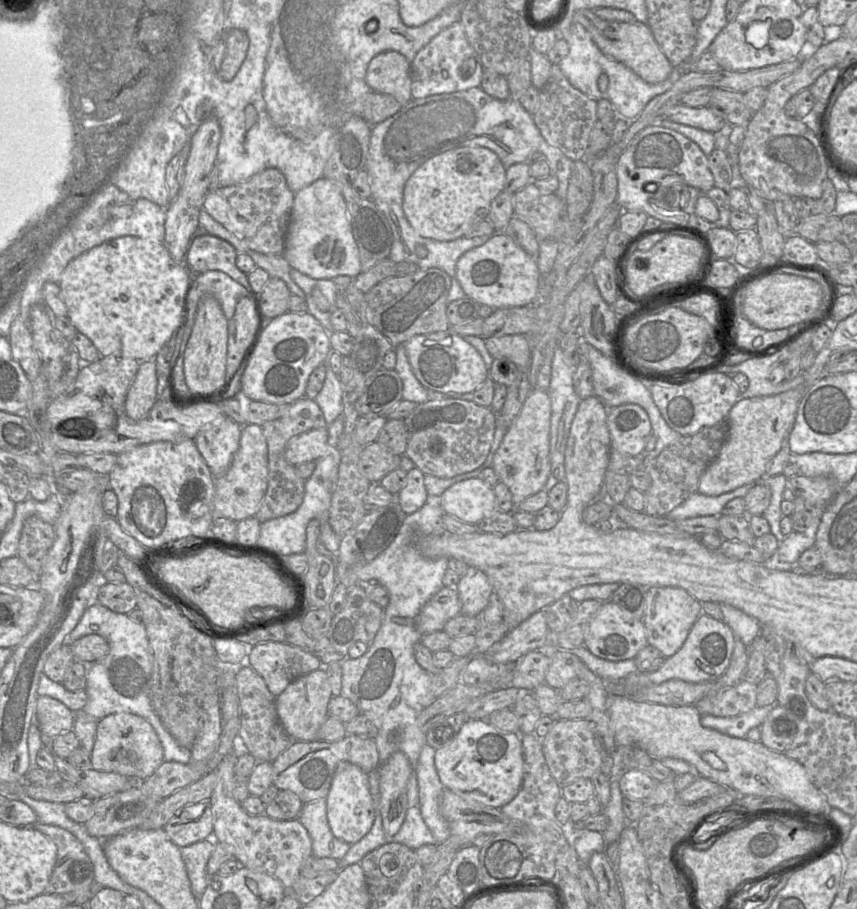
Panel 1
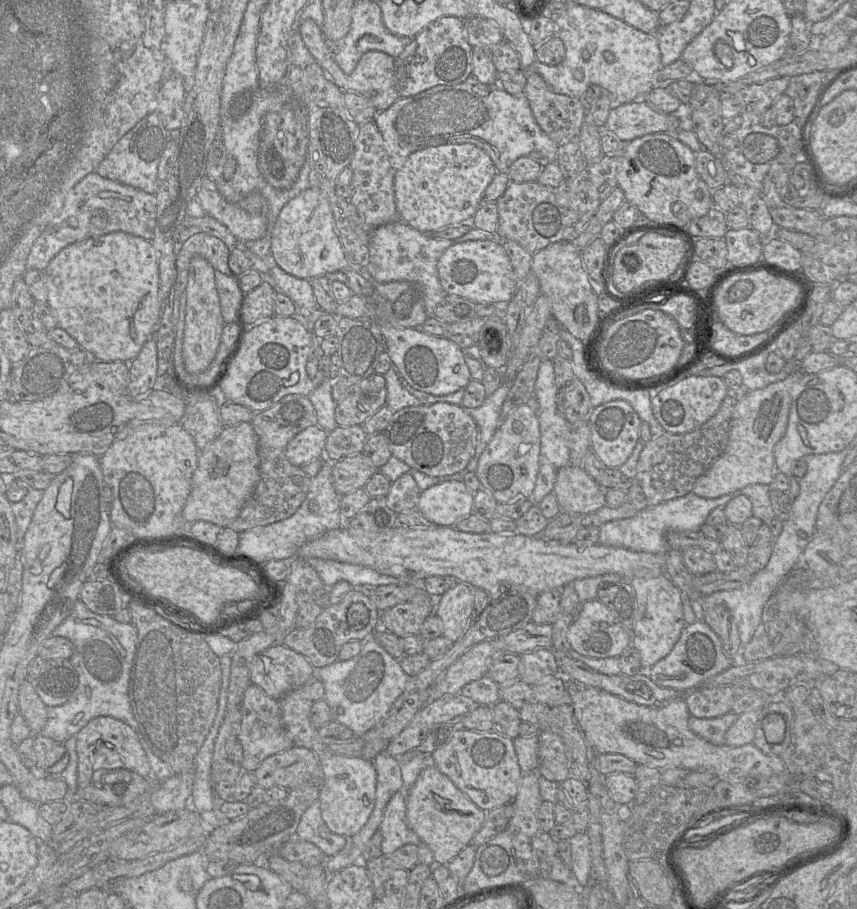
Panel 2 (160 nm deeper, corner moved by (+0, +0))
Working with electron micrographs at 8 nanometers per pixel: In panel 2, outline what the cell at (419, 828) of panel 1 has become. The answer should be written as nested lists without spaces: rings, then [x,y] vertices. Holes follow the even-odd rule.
[[[406,790],[397,792],[389,800],[378,830],[382,834],[383,855],[389,855],[406,844],[419,847],[420,839],[406,822]]]

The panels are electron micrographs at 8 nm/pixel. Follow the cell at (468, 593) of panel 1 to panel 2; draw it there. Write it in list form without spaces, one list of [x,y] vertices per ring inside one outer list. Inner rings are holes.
[[[459,582],[436,598],[434,614],[444,625],[443,636],[456,642],[468,630],[475,611],[474,588]]]

